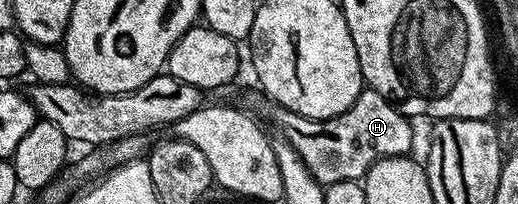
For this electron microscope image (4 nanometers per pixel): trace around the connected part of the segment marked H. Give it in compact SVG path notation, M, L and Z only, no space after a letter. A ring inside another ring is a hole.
M366 87L343 114L316 120L295 114L280 106L270 107L269 120L278 128L280 139L286 140L303 158L307 170L324 186L335 182L361 180L367 170L382 156L409 156L413 148L410 117L404 116L392 102L374 88Z

